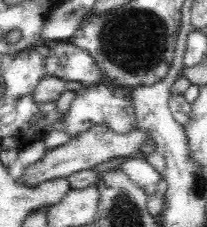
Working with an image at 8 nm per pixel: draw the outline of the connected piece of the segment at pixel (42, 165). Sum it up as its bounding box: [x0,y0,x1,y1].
[16,126,147,188]

